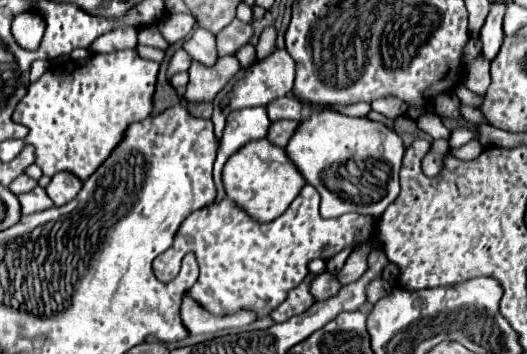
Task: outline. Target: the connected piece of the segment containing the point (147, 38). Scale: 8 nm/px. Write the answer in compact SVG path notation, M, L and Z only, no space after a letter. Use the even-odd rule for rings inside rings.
M150 24L150 26L146 26L146 28L140 30L140 34L138 34L138 44L162 48L162 50L166 50L166 48L170 46L166 40L162 40L162 34L160 34L160 30L158 30L156 24Z

